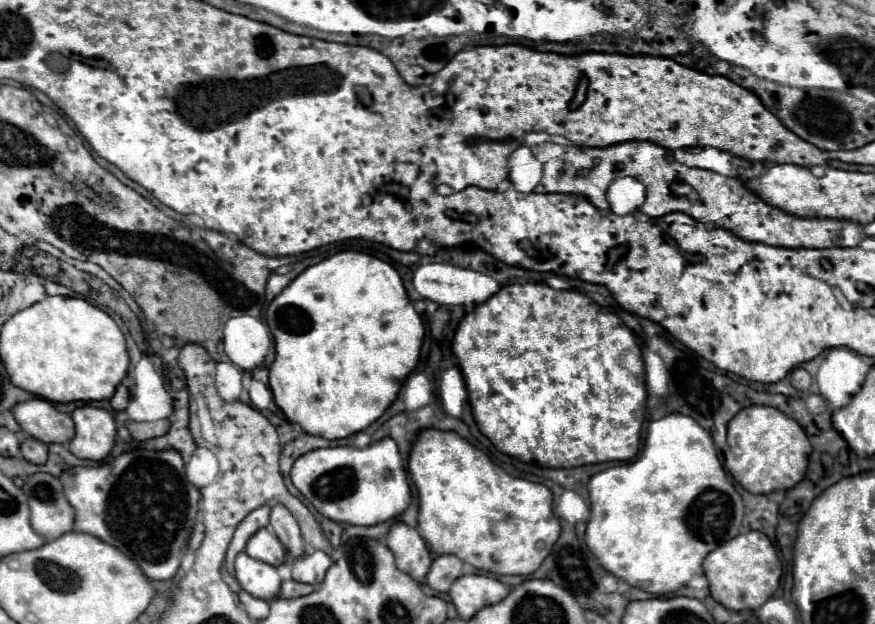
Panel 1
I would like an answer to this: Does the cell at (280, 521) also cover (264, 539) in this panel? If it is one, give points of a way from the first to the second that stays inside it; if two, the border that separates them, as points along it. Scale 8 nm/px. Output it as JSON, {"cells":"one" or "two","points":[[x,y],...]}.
{"cells":"two","points":[[268,527],[271,527],[271,530],[275,533],[275,536],[277,536],[277,538],[281,541],[281,544],[285,547],[287,560]]}

